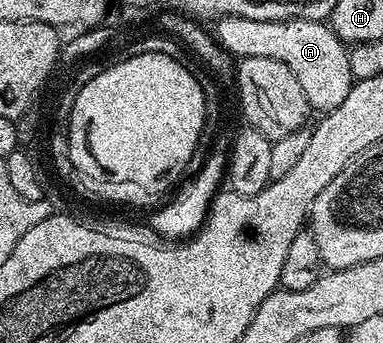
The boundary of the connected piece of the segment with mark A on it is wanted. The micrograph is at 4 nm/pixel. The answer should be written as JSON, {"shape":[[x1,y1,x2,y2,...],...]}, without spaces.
{"shape":[[227,17,218,20,219,44,232,57,273,57,281,65,289,65,312,108,319,113,337,109,349,97,352,85,348,48,333,33,333,29,317,19,290,19,289,21,249,21,249,17]]}

